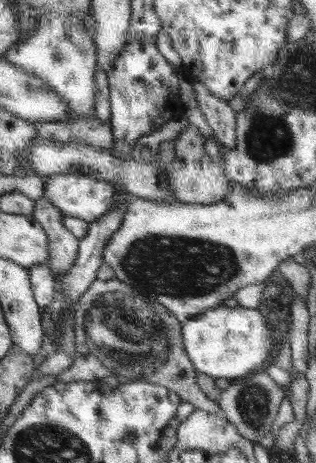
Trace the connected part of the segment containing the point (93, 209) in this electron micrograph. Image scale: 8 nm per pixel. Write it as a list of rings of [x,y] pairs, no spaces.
[[[69,173],[47,177],[44,182],[42,196],[53,206],[56,206],[63,214],[82,218],[87,222],[93,222],[109,211],[115,211],[116,187],[105,180],[98,179],[94,175]]]

